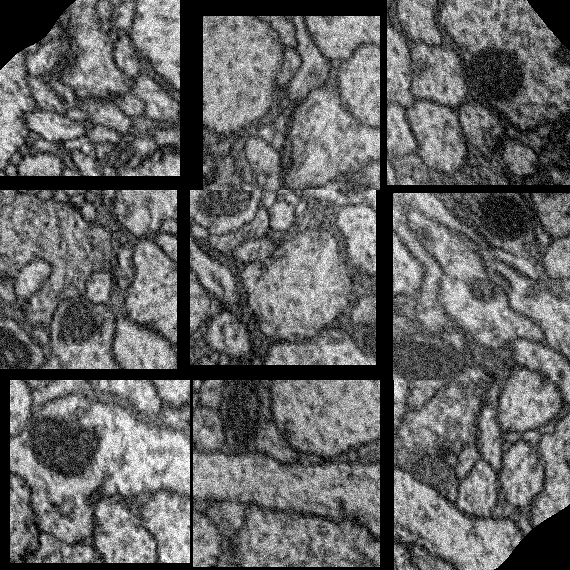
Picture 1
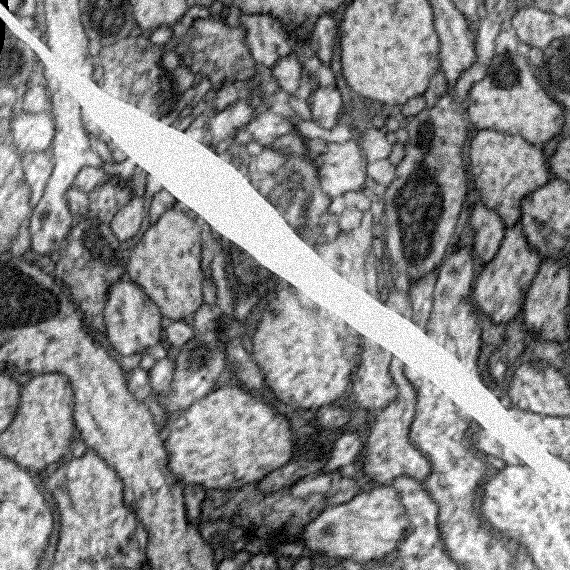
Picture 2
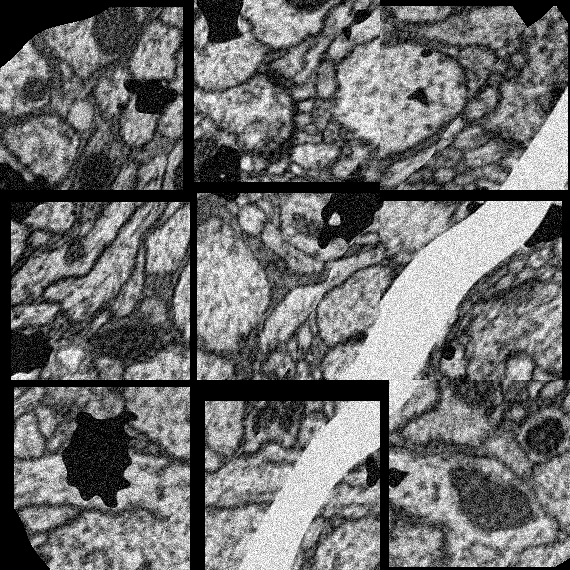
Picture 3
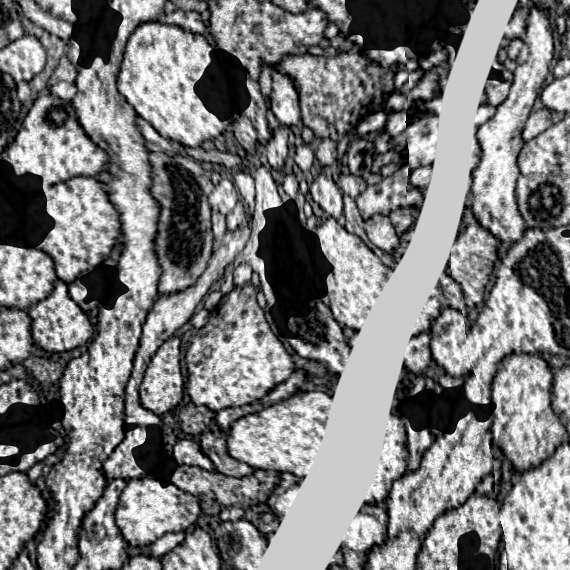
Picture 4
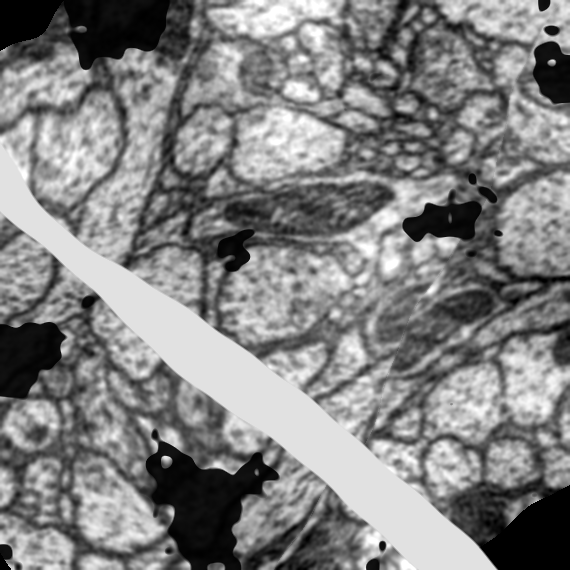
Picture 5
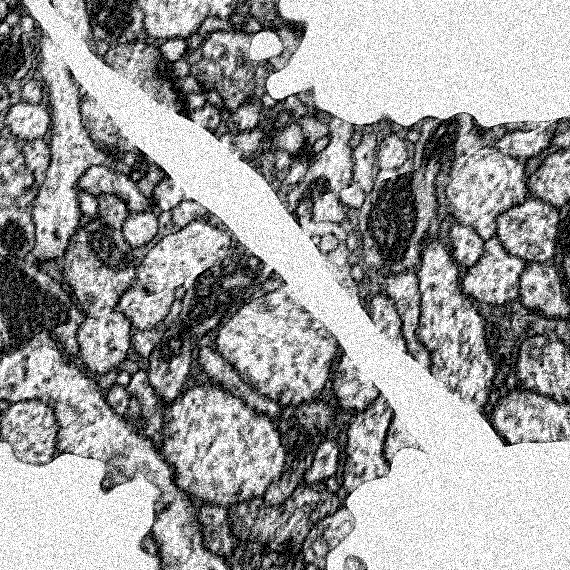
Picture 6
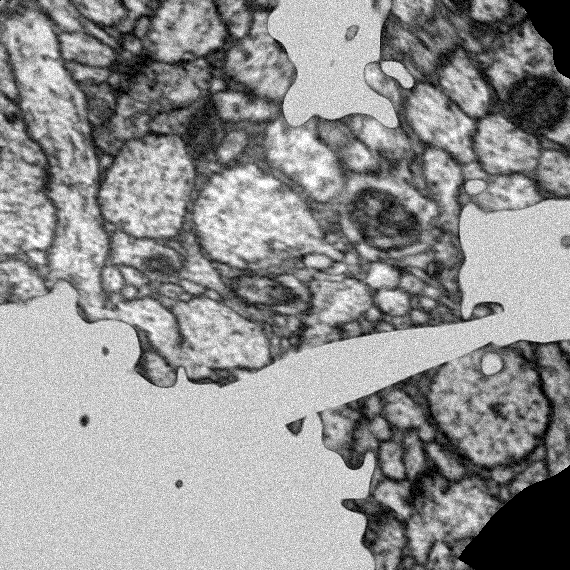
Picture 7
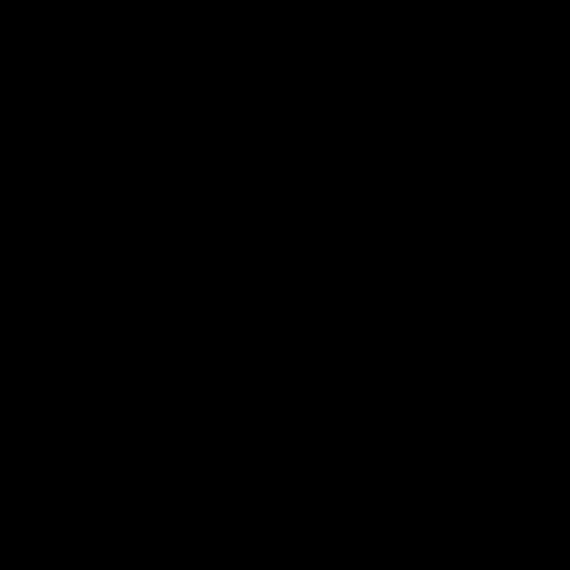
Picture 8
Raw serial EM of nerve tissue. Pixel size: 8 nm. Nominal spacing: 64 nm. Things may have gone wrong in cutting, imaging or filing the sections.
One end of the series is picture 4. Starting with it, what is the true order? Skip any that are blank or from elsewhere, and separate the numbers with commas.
4, 5, 6, 2, 7, 3, 1

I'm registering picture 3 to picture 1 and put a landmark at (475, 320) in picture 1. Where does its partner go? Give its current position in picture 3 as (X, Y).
(104, 290)

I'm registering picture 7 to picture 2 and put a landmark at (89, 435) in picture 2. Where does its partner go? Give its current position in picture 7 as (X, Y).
(50, 259)

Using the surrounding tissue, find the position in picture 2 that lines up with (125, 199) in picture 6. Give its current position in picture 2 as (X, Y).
(116, 197)

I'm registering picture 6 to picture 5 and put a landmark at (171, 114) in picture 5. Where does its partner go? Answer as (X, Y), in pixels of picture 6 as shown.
(68, 364)

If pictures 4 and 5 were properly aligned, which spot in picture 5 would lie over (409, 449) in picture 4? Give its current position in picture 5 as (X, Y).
(141, 255)

